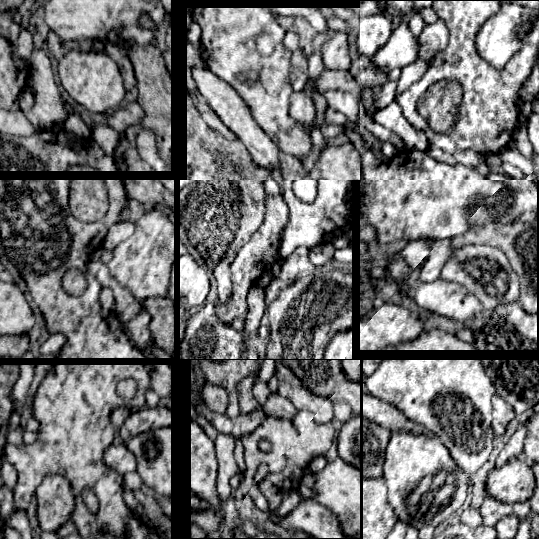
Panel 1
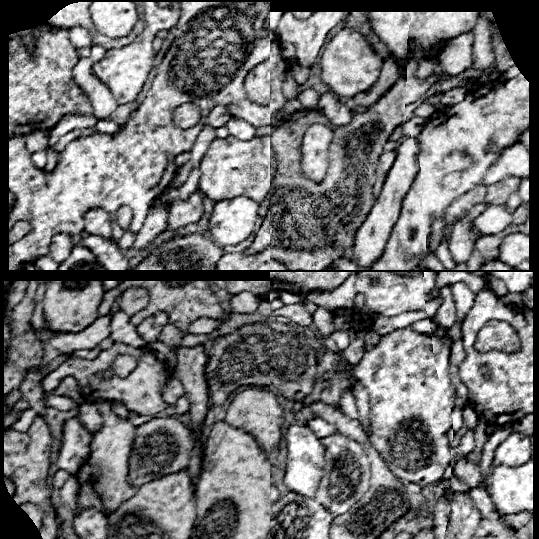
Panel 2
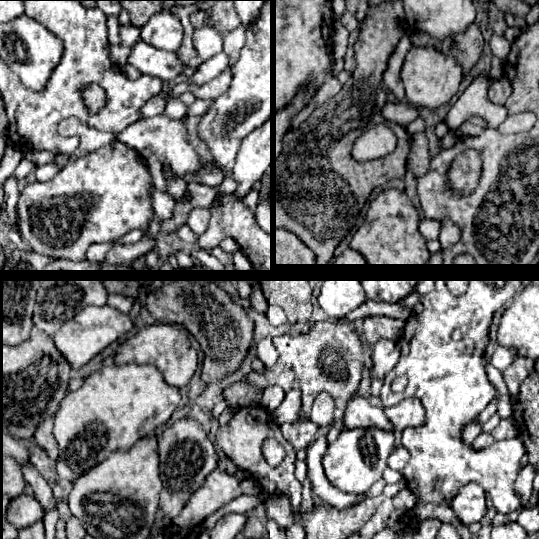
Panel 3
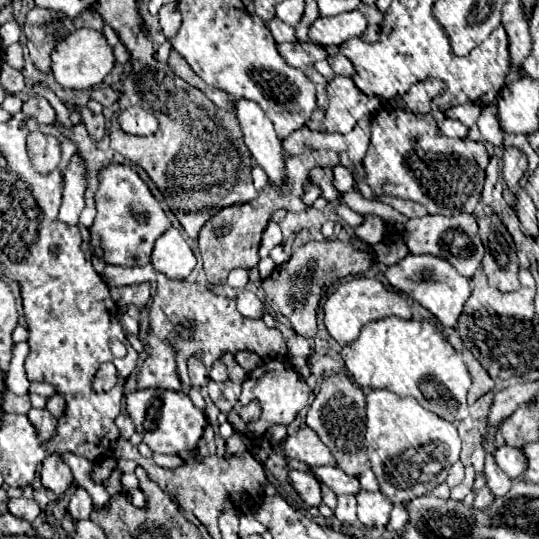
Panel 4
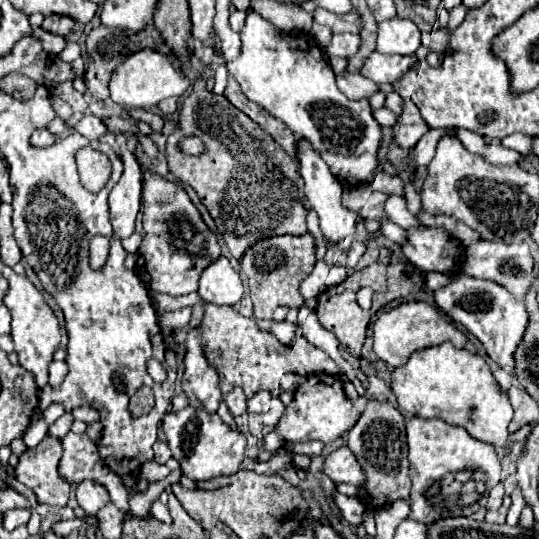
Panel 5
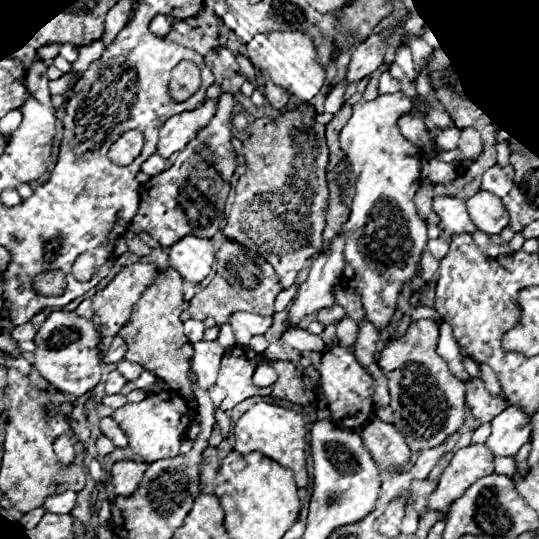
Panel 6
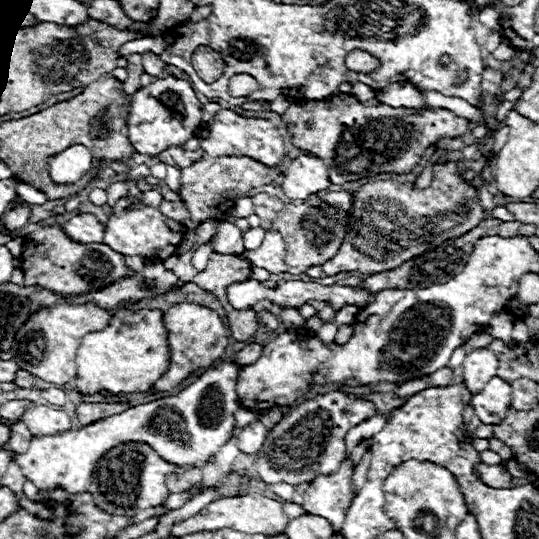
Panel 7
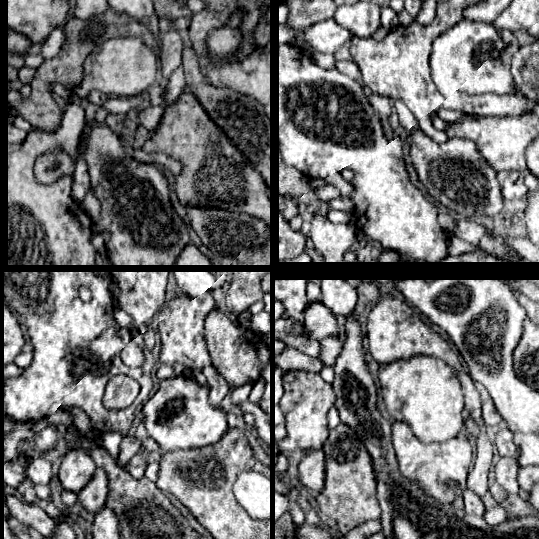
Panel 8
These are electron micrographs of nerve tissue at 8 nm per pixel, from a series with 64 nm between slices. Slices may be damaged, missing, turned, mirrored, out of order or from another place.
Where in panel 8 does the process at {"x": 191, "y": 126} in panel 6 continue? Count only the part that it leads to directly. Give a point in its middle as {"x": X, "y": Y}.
{"x": 91, "y": 205}

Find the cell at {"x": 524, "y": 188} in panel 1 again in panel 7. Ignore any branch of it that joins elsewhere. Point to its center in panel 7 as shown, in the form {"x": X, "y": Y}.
{"x": 309, "y": 440}

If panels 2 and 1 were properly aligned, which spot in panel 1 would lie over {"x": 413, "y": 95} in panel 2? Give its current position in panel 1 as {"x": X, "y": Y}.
{"x": 156, "y": 49}

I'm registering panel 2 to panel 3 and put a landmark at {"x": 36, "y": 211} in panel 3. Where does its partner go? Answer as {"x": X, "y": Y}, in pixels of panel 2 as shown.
{"x": 427, "y": 456}

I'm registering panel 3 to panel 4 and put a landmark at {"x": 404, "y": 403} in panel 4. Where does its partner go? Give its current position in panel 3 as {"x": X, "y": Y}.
{"x": 121, "y": 453}

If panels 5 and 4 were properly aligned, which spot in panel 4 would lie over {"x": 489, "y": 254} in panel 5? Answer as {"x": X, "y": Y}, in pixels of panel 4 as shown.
{"x": 435, "y": 227}

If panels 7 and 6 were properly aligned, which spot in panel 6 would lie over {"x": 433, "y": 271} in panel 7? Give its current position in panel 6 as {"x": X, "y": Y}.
{"x": 341, "y": 198}

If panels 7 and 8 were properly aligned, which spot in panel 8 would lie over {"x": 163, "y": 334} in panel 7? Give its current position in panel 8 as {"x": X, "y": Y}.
{"x": 398, "y": 361}

